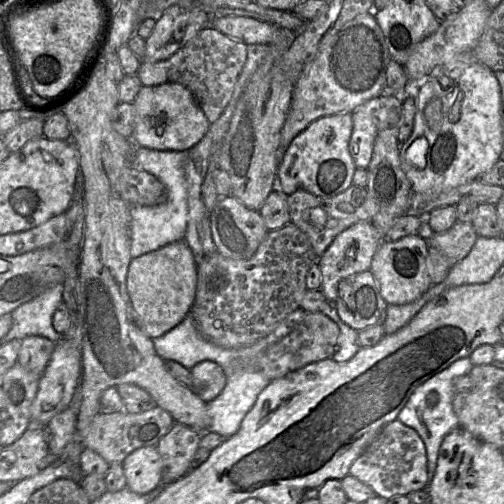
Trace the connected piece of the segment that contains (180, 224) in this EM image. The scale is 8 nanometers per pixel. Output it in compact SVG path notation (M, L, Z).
M134 145L134 165L160 180L167 189L166 202L155 206L131 205L130 255L137 258L167 244L184 240L187 227L188 204L185 163L188 151L155 150Z

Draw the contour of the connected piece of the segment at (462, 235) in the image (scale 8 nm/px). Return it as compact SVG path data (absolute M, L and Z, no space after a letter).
M457 221L450 229L434 234L431 239L428 240L428 249L429 246L436 248L445 257L450 267L453 267L470 253L476 243L477 237L478 235L472 223Z

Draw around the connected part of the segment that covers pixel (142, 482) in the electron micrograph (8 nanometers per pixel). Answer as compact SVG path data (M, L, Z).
M157 446L134 450L122 462L126 487L148 495L162 483L162 461Z

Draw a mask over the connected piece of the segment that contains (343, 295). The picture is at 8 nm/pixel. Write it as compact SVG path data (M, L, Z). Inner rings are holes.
M370 270L353 274L340 281L334 303L340 319L356 331L383 325L387 303Z

